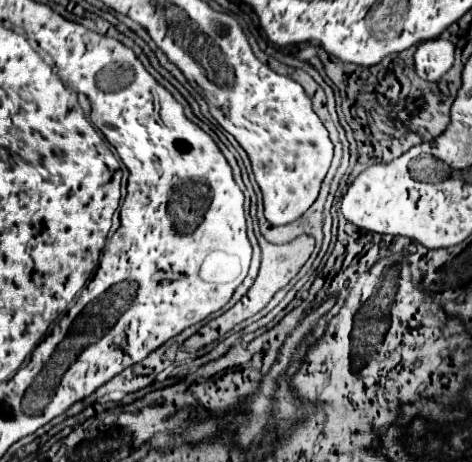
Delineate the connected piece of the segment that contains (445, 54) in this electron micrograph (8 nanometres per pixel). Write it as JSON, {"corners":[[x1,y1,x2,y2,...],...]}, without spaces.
{"corners":[[430,39,420,43,414,53,418,77,426,81,440,81,454,65,454,43,448,39]]}

